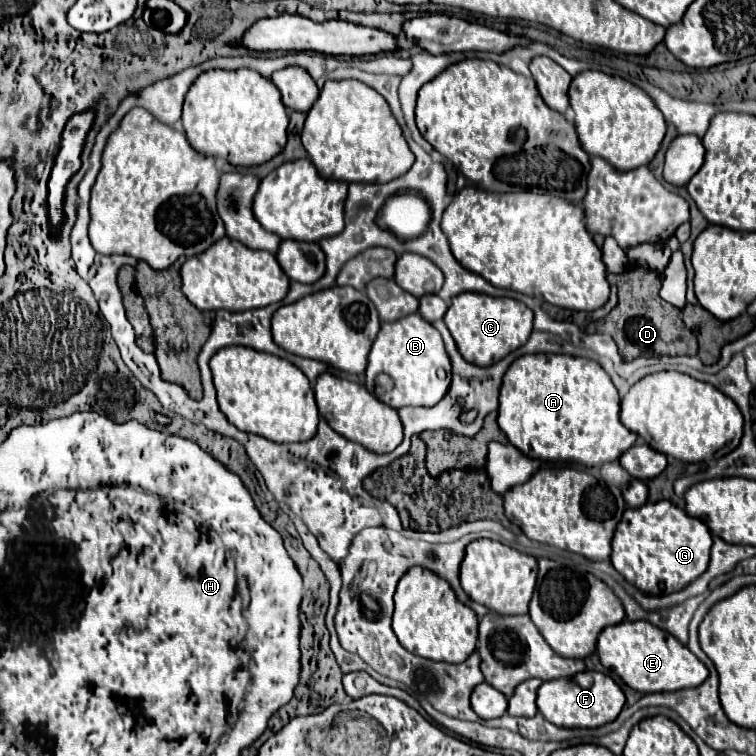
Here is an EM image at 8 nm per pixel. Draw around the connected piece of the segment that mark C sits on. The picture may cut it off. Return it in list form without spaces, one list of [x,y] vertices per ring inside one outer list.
[[[465,292],[451,300],[445,324],[457,344],[459,354],[477,366],[491,366],[499,358],[523,346],[533,330],[533,312],[513,298],[493,298],[487,294]]]

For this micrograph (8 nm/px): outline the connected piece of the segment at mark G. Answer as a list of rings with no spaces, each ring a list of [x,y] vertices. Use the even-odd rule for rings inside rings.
[[[647,502],[641,508],[627,508],[615,530],[611,562],[615,570],[641,592],[663,596],[683,590],[709,566],[711,532],[699,518],[687,516],[675,504]]]

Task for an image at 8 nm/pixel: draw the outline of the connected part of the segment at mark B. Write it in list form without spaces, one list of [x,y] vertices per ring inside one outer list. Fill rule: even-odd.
[[[419,314],[401,318],[397,322],[381,324],[377,340],[369,352],[369,364],[365,370],[367,390],[391,408],[403,406],[435,406],[447,392],[451,382],[451,362],[443,346],[441,334]],[[385,374],[393,380],[393,388],[377,386],[377,378]]]

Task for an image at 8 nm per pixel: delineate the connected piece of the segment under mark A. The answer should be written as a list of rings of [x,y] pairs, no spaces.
[[[527,354],[517,358],[503,378],[499,396],[499,426],[507,440],[531,458],[545,462],[575,462],[593,468],[617,460],[637,440],[637,434],[621,424],[619,410],[621,396],[609,374],[597,362],[557,354]]]

